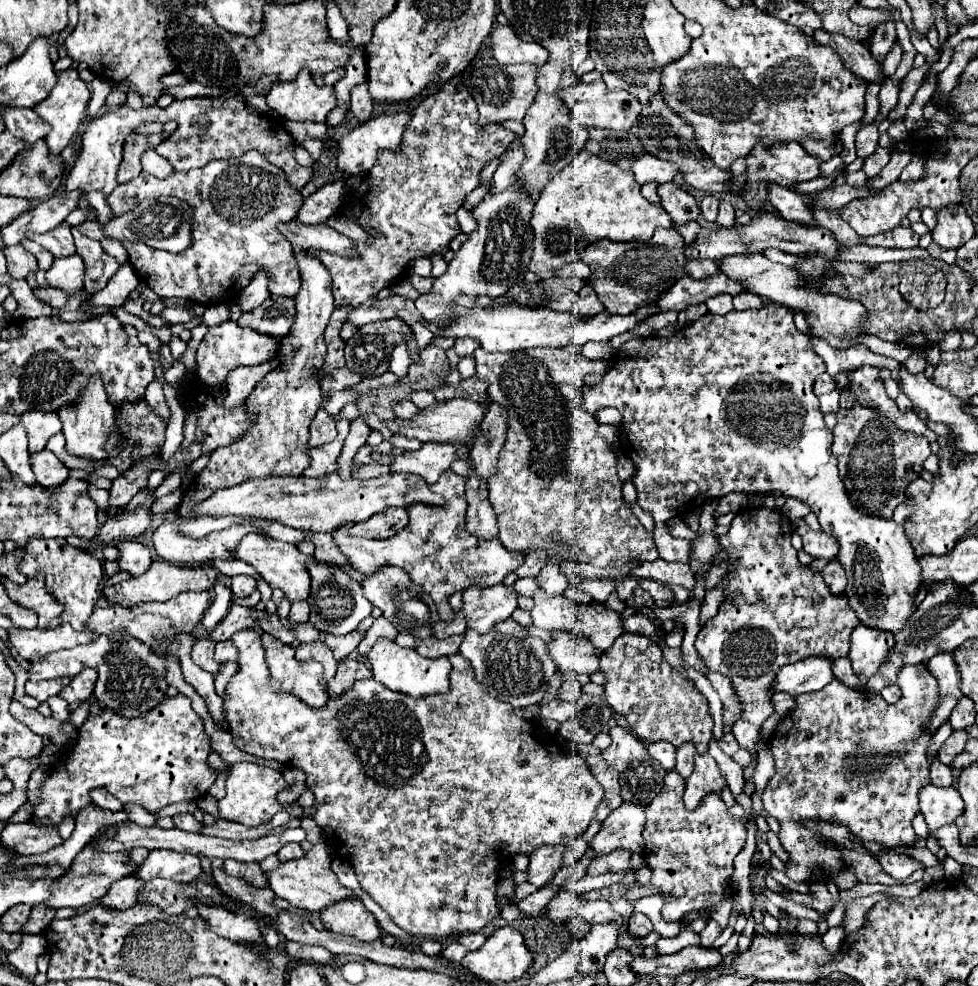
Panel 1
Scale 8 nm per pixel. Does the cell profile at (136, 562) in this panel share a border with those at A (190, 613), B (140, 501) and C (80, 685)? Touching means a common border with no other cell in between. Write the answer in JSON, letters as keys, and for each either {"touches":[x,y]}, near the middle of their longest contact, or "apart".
{"A":"apart","B":{"touches":[126,538]},"C":"apart"}

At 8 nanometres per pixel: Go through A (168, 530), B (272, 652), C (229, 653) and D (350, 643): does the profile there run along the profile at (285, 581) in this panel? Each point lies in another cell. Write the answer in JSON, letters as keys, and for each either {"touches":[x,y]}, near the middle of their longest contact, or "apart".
{"A":{"touches":[241,539]},"B":"apart","C":"apart","D":"apart"}

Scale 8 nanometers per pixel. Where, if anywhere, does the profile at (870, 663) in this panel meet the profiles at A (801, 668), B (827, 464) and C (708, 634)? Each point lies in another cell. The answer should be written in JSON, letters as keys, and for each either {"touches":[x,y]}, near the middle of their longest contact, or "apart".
{"A":"apart","B":{"touches":[876,629]},"C":{"touches":[849,638]}}

